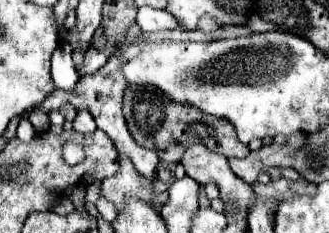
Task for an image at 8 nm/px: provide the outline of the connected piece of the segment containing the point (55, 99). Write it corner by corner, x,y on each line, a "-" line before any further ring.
135,23
135,25
127,31
125,39
117,43
117,49
113,51
113,57
109,57
109,61
101,67
101,71
97,71
95,75
81,77
81,79
77,81
75,89
71,89
71,91
55,89
55,91
43,101
43,105
39,105
37,109
49,113
49,111
55,111
55,109
59,109
61,105
67,105
67,103
69,103
69,105
73,105
75,109
85,109
85,111
89,111
89,113
95,117
97,127
99,127
101,131
105,131
105,133
113,139
117,151
123,153
123,155
127,155
127,157
133,161
135,169
137,169
145,179
153,179
153,173
155,173
155,169
157,169
159,157
157,157
157,153
153,153
151,149
145,149
145,147
141,147
141,145
137,145
137,143
133,141
133,137
131,137
131,133
129,133
129,129
127,129
123,111
121,111
123,91
125,91
125,87
127,87
127,85
125,85
125,77
121,77
121,65
123,65
121,49
125,49
127,45
131,45
133,39
135,39
139,33
141,33
141,29
139,29
139,25

